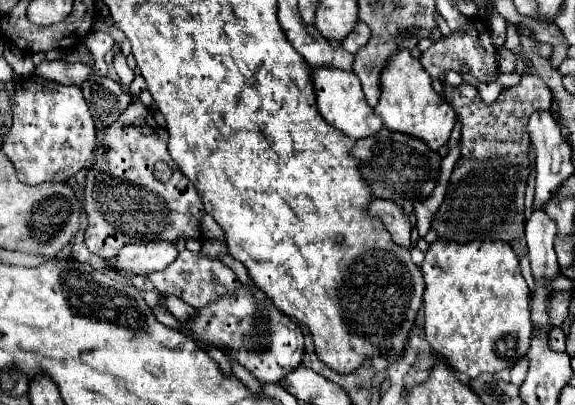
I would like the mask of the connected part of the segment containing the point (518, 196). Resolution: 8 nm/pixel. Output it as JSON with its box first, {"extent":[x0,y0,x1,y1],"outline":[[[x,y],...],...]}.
{"extent":[433,74,551,256],"outline":[[[525,74],[521,84],[503,90],[493,104],[485,104],[479,96],[479,90],[467,82],[459,86],[451,86],[443,82],[443,96],[455,108],[461,118],[461,156],[455,164],[455,170],[449,178],[447,194],[437,210],[433,220],[433,228],[439,236],[447,236],[455,242],[469,242],[473,238],[493,238],[505,240],[507,244],[515,246],[517,256],[525,256],[525,188],[529,180],[529,134],[527,134],[527,120],[537,110],[551,108],[551,92],[545,82],[537,74]]]}

